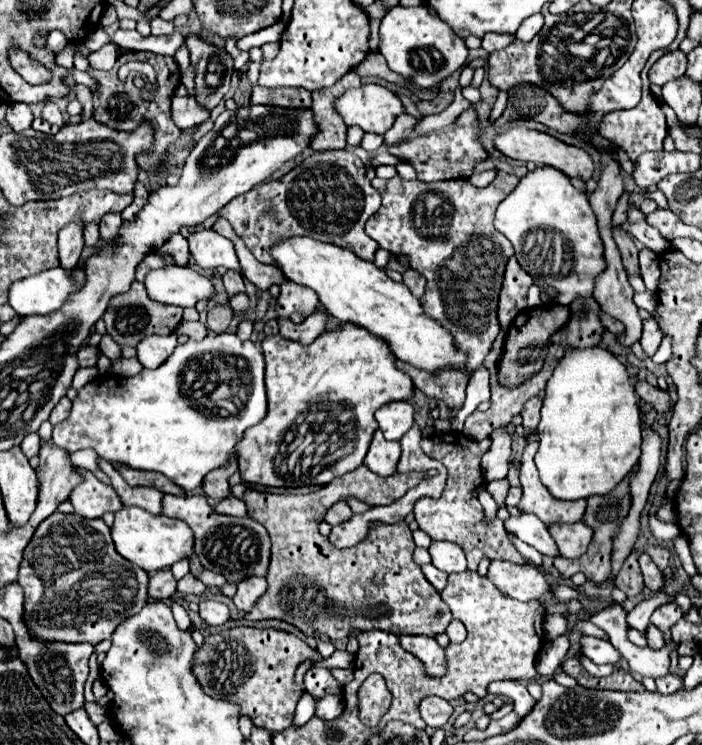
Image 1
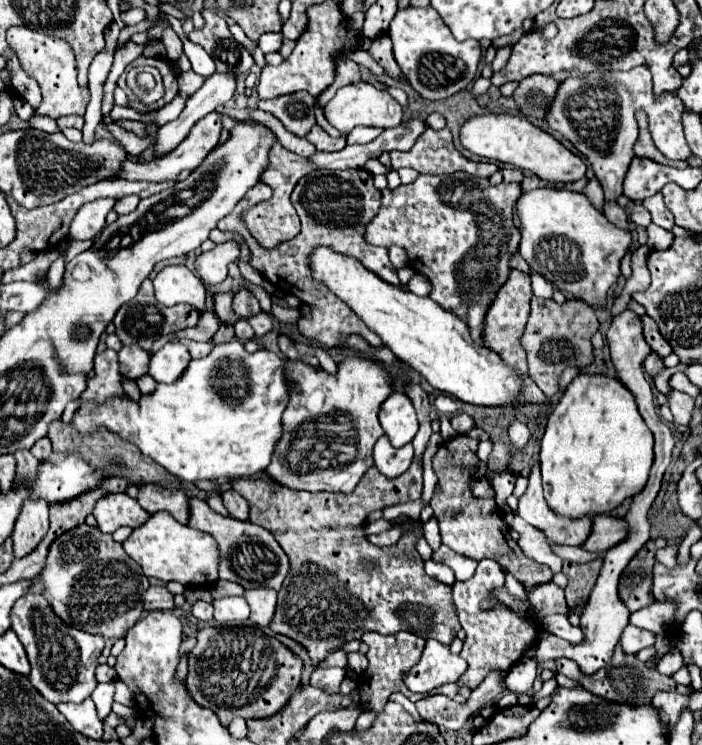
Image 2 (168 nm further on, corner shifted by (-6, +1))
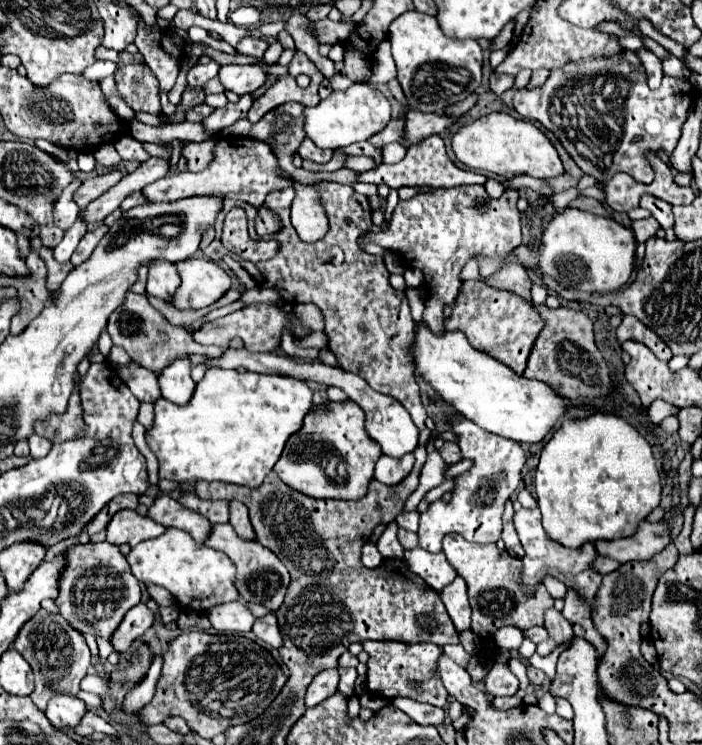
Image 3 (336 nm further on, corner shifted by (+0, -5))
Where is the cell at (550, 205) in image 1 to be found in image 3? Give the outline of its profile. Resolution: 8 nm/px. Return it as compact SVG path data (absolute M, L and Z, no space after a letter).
M563 209L557 213L541 235L543 273L557 279L567 289L585 293L609 293L629 283L635 271L635 235L631 229L619 225L615 219L597 217L579 209Z

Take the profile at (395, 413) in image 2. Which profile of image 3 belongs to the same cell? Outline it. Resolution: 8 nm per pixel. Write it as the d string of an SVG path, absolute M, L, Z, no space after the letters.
M227 349L221 357L213 359L213 357L203 357L203 355L193 355L191 357L191 367L195 365L205 365L207 369L211 367L219 367L219 369L247 369L247 371L255 371L255 373L279 373L279 375L289 375L301 381L315 381L315 383L323 383L323 385L335 385L339 389L343 389L351 401L355 401L363 411L365 411L365 431L367 435L379 443L383 455L389 457L403 457L405 453L413 451L417 447L417 435L419 429L415 427L415 423L411 421L411 415L405 411L405 407L395 401L389 395L377 393L373 391L361 377L357 377L355 373L343 371L339 367L329 367L321 361L297 361L293 357L287 357L283 353L249 353L247 349Z

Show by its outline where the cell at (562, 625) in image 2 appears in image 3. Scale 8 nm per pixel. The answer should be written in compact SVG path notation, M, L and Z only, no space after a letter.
M531 627L531 629L523 629L523 637L529 637L535 645L539 645L549 637L549 633L545 627Z

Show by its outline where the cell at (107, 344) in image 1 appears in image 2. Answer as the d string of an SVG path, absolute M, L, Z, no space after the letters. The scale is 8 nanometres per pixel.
M137 345L121 347L117 355L119 355L119 371L121 371L121 375L125 375L129 379L137 379L139 375L147 373L149 353L143 351L141 347L137 347Z

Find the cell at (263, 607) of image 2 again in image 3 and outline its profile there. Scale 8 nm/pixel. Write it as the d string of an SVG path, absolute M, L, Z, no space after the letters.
M269 613L269 615L265 615L265 617L259 617L259 619L255 621L255 625L253 625L253 633L255 633L261 641L269 643L269 645L275 647L275 649L279 649L279 647L283 645L283 637L281 637L281 633L279 633L279 625L277 625L277 619L275 619L273 613Z

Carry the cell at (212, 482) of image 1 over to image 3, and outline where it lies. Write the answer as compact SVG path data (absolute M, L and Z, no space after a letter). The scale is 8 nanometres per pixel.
M231 501L231 519L229 523L237 531L237 535L245 541L255 541L255 531L249 521L249 511L241 501Z

